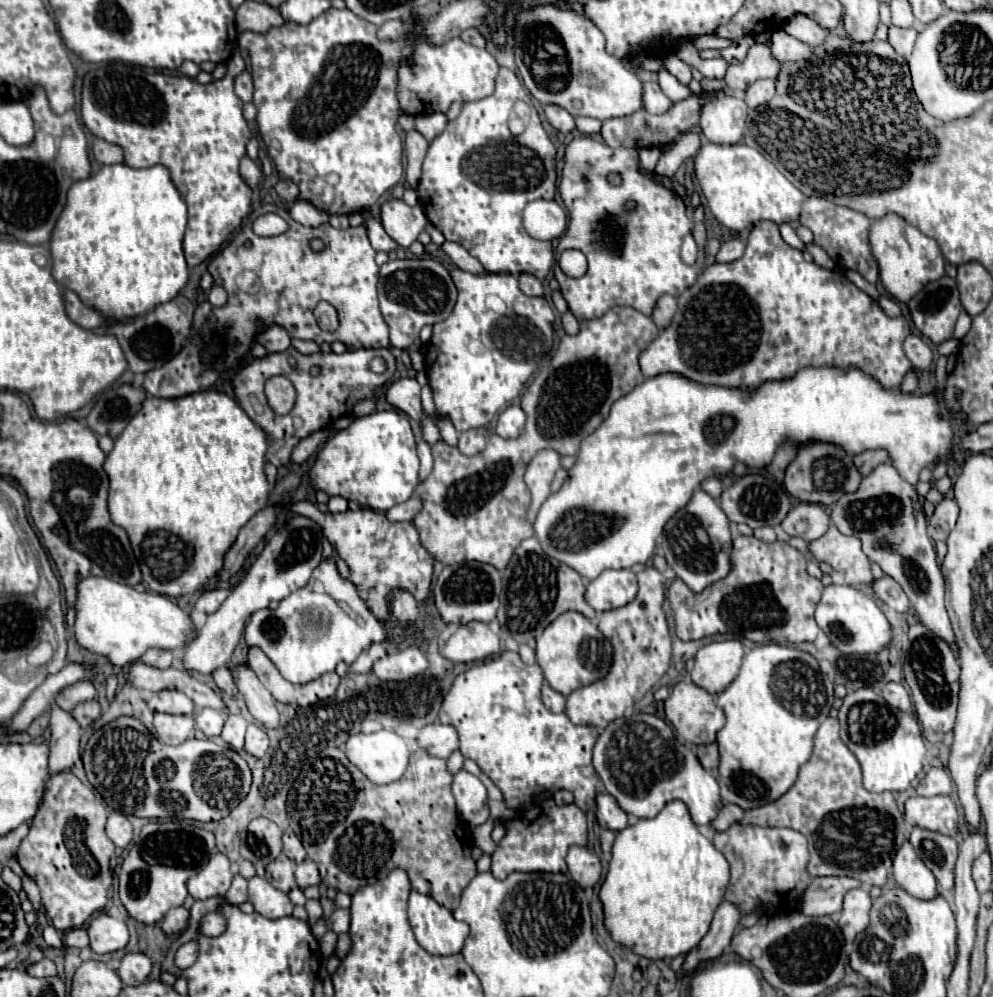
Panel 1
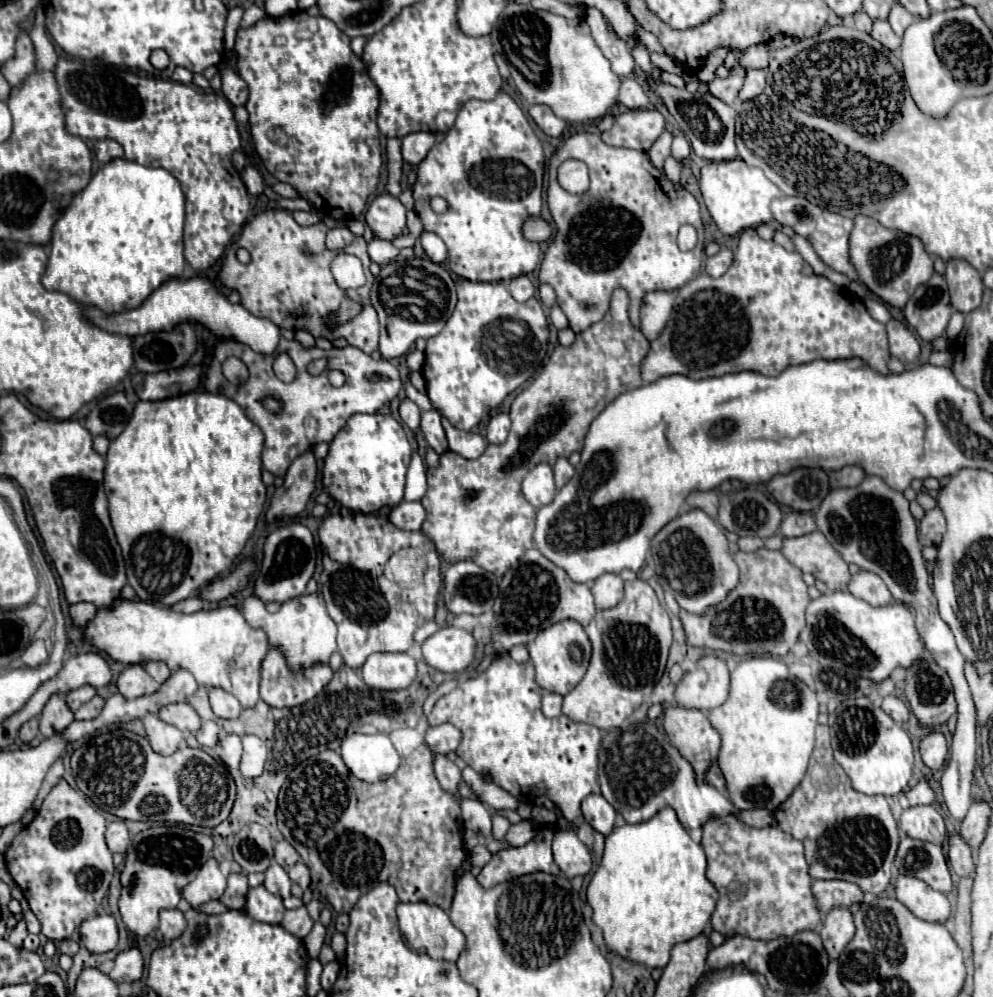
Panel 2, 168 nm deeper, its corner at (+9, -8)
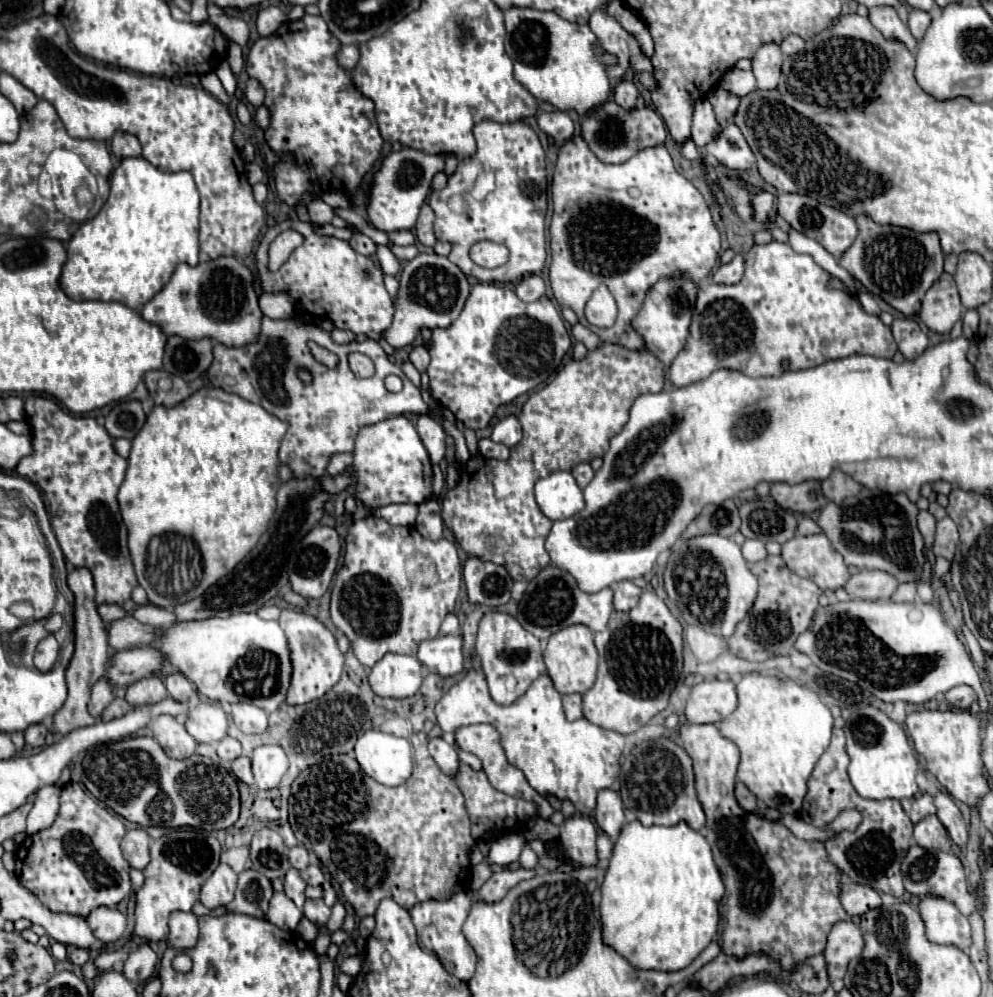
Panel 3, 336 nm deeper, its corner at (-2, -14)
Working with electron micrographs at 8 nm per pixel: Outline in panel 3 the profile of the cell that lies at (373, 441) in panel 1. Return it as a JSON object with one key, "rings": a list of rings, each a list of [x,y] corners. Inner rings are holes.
{"rings":[[[405,415],[389,417],[381,423],[359,429],[353,451],[353,471],[357,479],[357,499],[373,509],[389,503],[419,505],[429,501],[433,495],[433,469],[429,455],[417,435],[415,425]]]}

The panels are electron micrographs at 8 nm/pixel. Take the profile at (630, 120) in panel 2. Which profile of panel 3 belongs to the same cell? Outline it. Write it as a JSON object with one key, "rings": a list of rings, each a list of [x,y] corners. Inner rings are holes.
{"rings":[[[605,101],[603,105],[595,107],[589,115],[581,121],[581,137],[589,145],[589,149],[603,161],[603,163],[625,163],[641,151],[643,147],[653,147],[655,143],[665,143],[667,129],[663,123],[663,117],[649,109],[623,109],[615,101]]]}

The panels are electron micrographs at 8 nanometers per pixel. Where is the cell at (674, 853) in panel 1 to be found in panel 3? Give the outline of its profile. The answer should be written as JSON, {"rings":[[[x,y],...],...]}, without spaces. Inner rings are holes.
{"rings":[[[631,821],[627,823],[623,829],[621,829],[621,835],[613,847],[613,855],[611,855],[611,861],[609,861],[609,867],[607,867],[607,873],[603,877],[603,883],[601,883],[601,931],[603,931],[603,943],[613,947],[619,955],[623,955],[633,967],[637,969],[657,969],[657,971],[679,971],[683,967],[687,967],[715,937],[717,933],[717,923],[719,923],[719,913],[717,913],[717,907],[719,907],[719,901],[723,897],[723,881],[721,881],[721,875],[717,871],[717,865],[713,861],[713,853],[711,853],[711,847],[709,843],[705,841],[705,837],[691,829],[687,823],[679,823],[679,825],[673,825],[673,827],[665,827],[665,825],[651,825],[651,827],[645,827],[641,825],[641,821]]]}

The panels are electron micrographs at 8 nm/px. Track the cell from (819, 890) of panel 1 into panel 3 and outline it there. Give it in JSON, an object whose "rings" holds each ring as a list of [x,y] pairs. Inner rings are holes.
{"rings":[[[843,883],[841,903],[843,903],[843,909],[853,917],[853,915],[863,915],[863,913],[879,907],[881,905],[881,895],[867,885]]]}

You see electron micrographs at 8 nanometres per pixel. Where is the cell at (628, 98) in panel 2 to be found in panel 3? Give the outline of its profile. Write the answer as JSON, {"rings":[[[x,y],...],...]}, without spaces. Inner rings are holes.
{"rings":[[[623,79],[623,81],[613,89],[613,99],[615,99],[615,103],[619,103],[621,107],[627,107],[627,109],[635,107],[637,95],[639,95],[639,89],[635,87],[633,81],[625,81],[625,79]]]}

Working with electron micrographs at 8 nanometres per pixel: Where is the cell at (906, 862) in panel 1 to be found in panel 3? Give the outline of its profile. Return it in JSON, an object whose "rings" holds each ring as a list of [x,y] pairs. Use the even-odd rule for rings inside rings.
{"rings":[[[927,897],[919,903],[919,913],[925,923],[925,937],[937,945],[955,945],[967,949],[971,945],[969,919],[945,899]]]}

